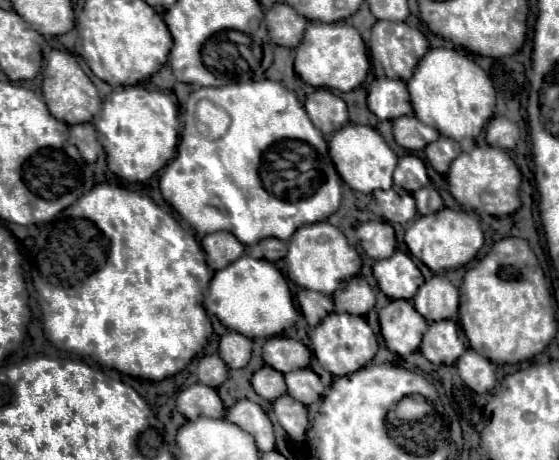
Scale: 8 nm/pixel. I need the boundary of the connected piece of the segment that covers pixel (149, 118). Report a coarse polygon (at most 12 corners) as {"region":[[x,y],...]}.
{"region":[[137,84],[94,120],[108,168],[152,178],[174,156],[178,101]]}

